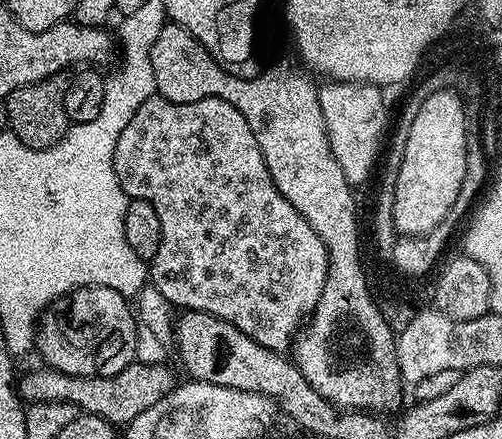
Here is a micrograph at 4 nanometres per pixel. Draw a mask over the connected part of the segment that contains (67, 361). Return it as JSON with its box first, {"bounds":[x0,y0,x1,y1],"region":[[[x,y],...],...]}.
{"bounds":[37,285,138,377],"region":[[[88,285],[85,289],[72,289],[43,314],[37,326],[37,353],[43,356],[44,366],[62,373],[78,377],[113,377],[125,371],[125,367],[136,364],[138,329],[137,317],[128,298],[107,285]]]}

